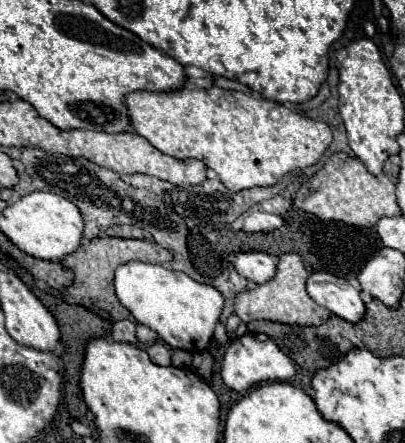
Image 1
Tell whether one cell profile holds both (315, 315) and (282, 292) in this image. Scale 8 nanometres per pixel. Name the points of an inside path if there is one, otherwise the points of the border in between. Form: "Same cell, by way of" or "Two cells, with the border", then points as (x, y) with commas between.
Same cell, by way of (301, 307)

